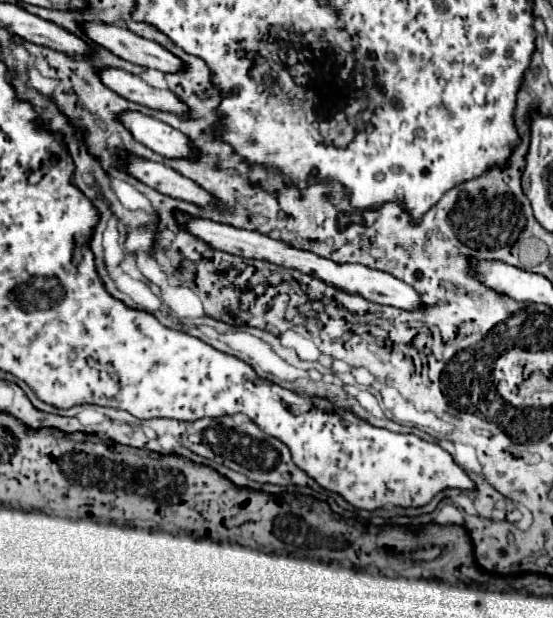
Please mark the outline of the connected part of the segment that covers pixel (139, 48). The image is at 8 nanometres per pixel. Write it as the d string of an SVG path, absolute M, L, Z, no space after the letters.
M84 23L84 29L94 43L110 49L114 55L130 63L162 73L178 73L178 69L182 69L182 59L174 57L162 45L134 35L130 29L120 29L104 23Z

